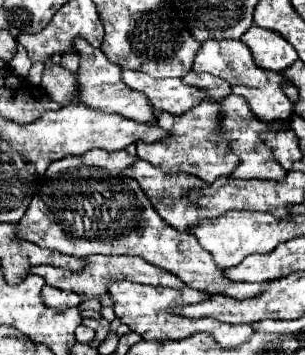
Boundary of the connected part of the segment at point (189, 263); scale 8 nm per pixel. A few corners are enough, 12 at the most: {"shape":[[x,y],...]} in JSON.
{"shape":[[91,149],[49,165],[19,239],[137,255],[209,295],[255,297],[169,227],[137,157]]}

